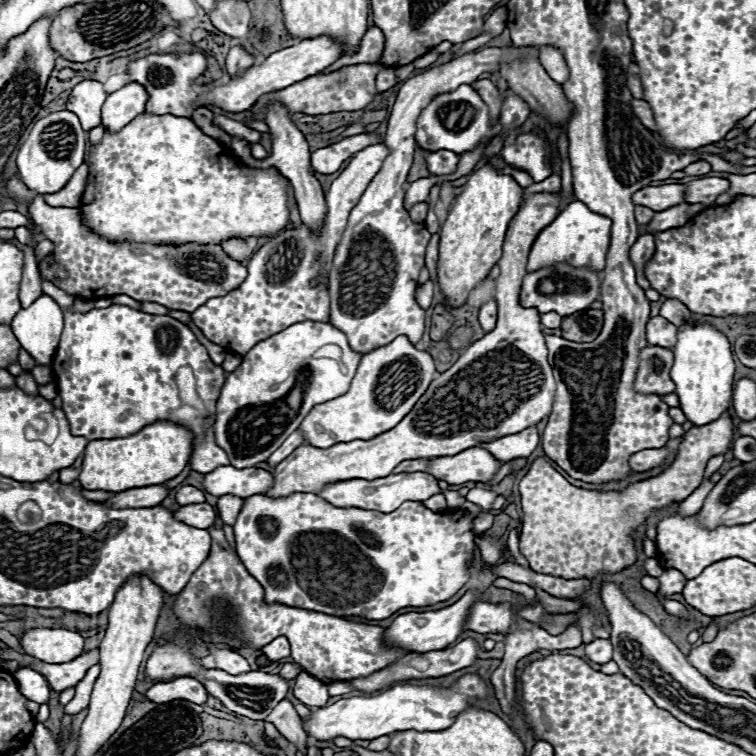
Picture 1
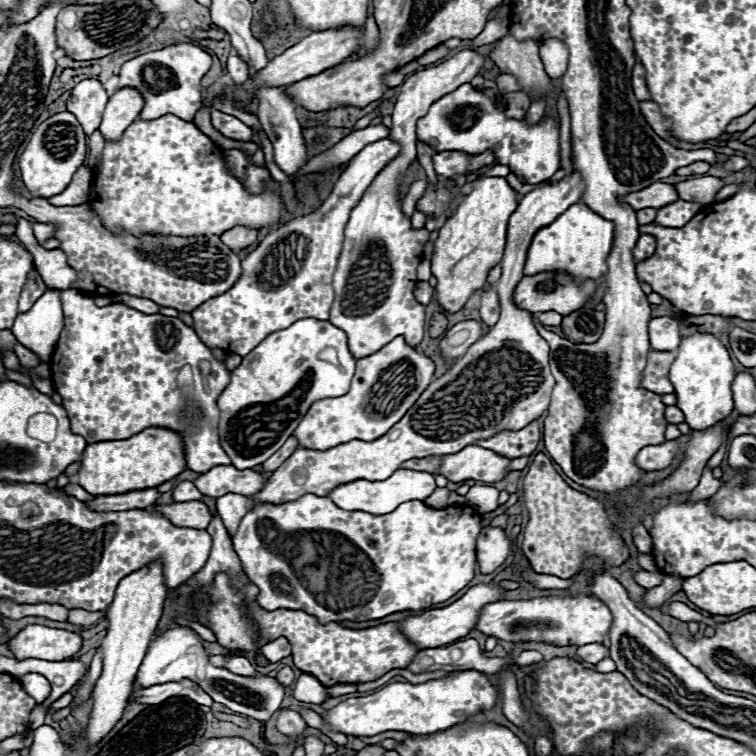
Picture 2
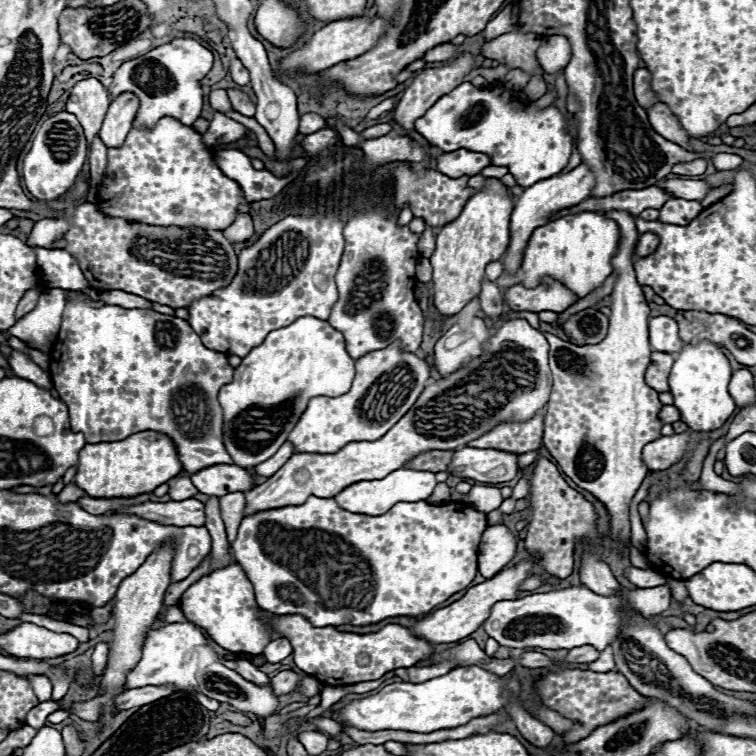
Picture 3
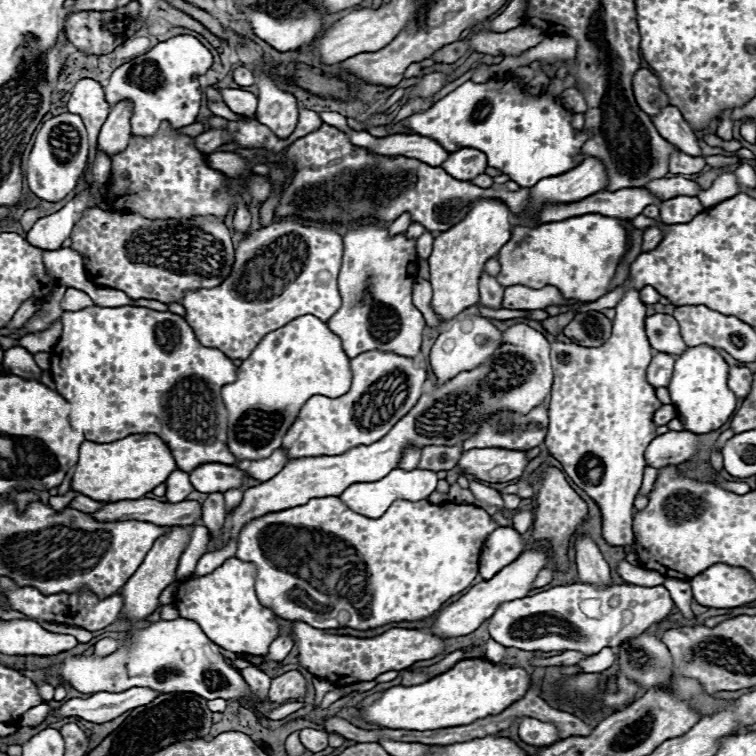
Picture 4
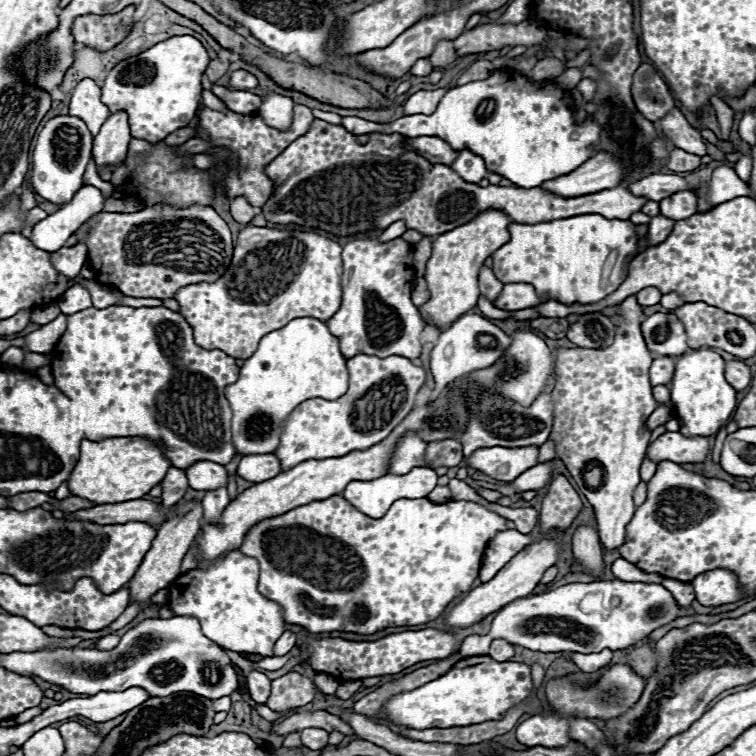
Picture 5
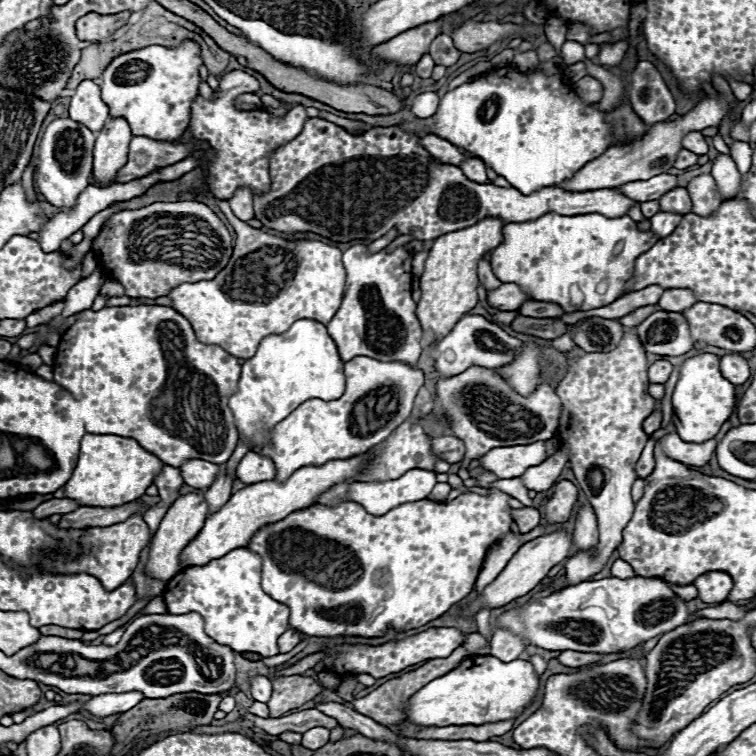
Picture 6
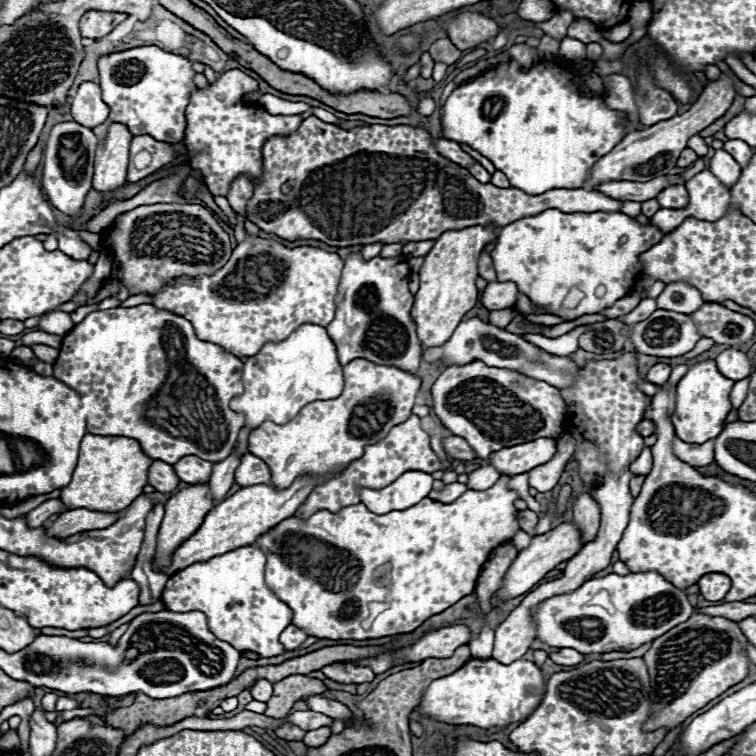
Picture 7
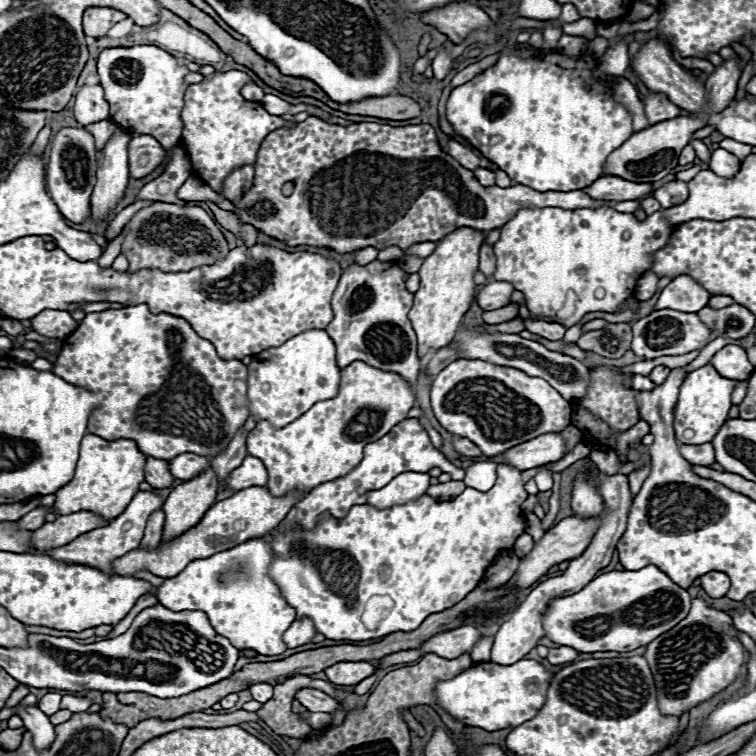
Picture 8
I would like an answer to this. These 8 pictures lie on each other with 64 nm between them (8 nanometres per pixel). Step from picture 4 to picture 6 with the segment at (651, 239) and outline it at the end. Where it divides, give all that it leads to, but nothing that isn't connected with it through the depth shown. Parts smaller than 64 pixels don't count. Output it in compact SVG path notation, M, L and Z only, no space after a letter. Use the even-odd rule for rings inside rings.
M658 212L650 218L652 222L652 232L658 236L668 236L672 234L672 230L678 226L680 222L680 214L668 214L668 212Z

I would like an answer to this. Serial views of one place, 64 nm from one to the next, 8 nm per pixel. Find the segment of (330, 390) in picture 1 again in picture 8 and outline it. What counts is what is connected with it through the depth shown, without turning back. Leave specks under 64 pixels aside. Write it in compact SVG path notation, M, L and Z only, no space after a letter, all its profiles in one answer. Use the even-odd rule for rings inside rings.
M304 330L296 336L292 336L288 342L276 348L262 350L260 354L252 356L252 362L248 364L248 410L250 416L260 422L268 420L274 426L286 426L288 422L294 422L308 406L324 400L334 398L336 390L340 388L340 368L336 366L336 348L326 330Z

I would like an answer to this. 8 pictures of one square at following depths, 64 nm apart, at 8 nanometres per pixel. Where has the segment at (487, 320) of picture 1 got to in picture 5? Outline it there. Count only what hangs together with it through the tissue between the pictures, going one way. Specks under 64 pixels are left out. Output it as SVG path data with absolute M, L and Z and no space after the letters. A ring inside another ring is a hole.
M482 266L480 270L480 292L484 298L488 298L490 302L494 302L500 296L500 290L504 288L504 284L494 276L494 272L486 266Z

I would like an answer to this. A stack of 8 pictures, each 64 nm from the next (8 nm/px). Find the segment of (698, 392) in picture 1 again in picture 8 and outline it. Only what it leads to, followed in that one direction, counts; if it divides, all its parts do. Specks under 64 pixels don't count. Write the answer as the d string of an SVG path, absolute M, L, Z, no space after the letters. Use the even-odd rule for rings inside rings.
M706 364L702 368L696 368L688 372L680 386L678 404L674 408L674 430L678 442L710 442L716 436L716 430L726 422L728 410L732 406L730 394L734 390L734 380L722 378L712 364Z

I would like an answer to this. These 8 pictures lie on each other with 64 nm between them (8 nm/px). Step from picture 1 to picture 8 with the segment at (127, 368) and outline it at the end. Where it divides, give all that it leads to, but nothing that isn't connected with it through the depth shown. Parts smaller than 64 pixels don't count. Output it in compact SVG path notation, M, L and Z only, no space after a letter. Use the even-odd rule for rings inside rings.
M146 304L86 314L78 328L64 338L62 352L52 372L68 384L100 396L103 394L101 405L88 418L90 434L108 440L134 440L142 454L164 458L166 462L168 458L176 458L176 454L204 454L208 460L216 458L248 418L246 366L240 360L220 358L212 342L202 340L184 318L152 314Z

